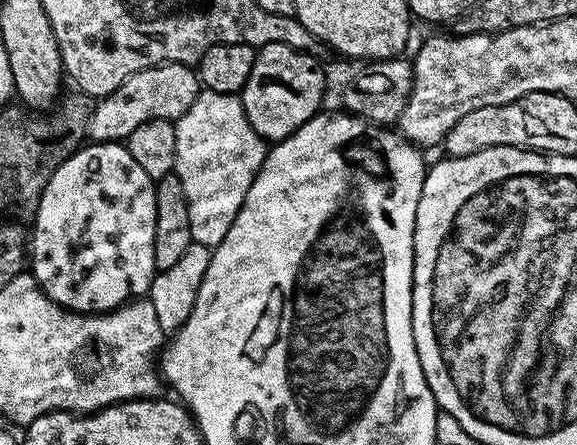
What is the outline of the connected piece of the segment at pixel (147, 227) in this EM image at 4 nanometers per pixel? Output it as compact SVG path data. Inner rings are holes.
M88 142L85 143L70 158L66 158L54 170L54 178L46 186L42 194L42 202L36 211L36 219L30 228L30 275L42 291L47 294L55 304L60 304L70 312L87 312L95 314L98 312L111 312L122 304L127 304L133 298L147 297L148 287L156 276L156 263L154 262L154 190L156 185L153 180L130 158L130 150L120 142Z

